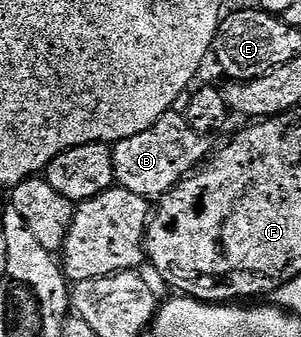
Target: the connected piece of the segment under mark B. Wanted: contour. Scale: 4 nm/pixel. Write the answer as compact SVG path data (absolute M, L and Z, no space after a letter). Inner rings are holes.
M179 115L163 116L150 130L129 140L120 140L112 148L115 183L130 190L137 199L159 199L194 174L209 159L214 148L210 142L207 135L198 133Z

